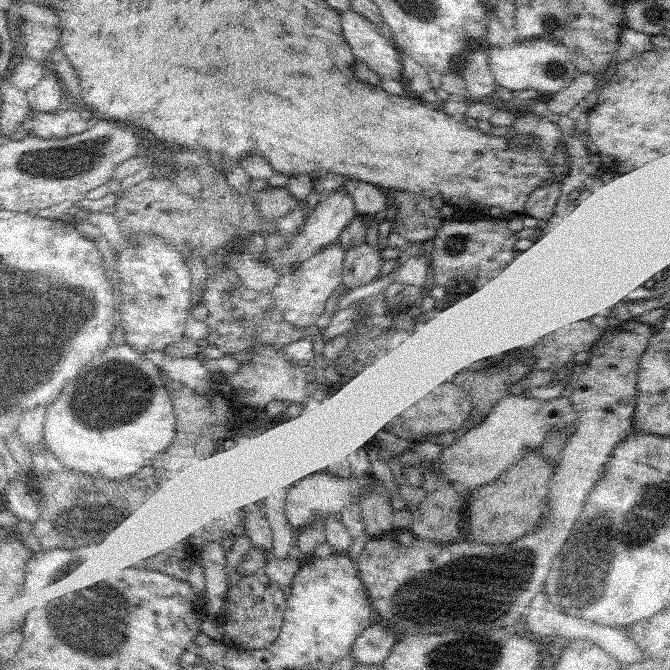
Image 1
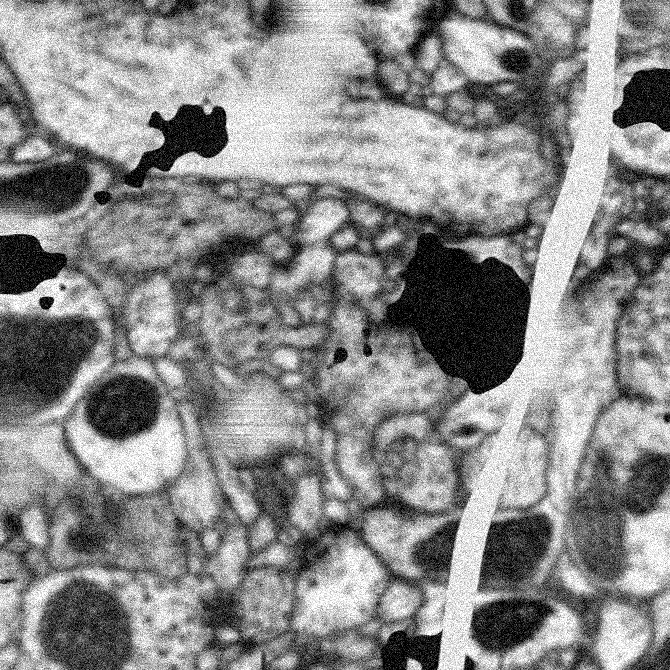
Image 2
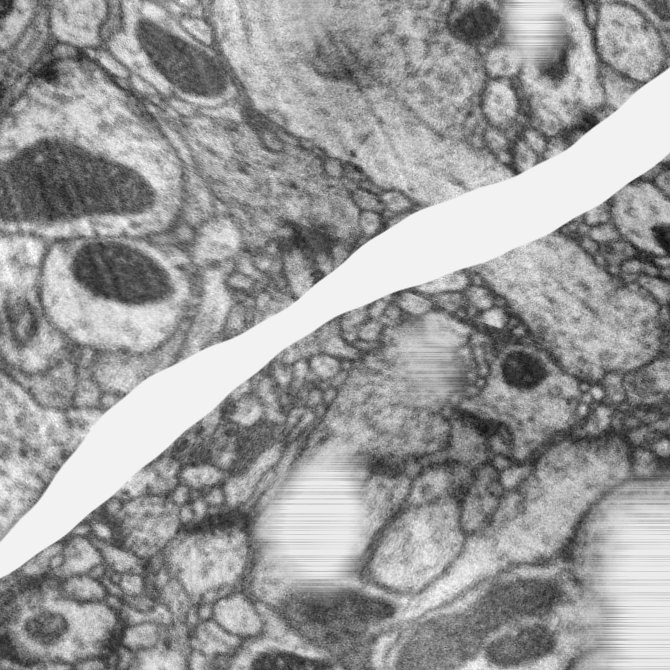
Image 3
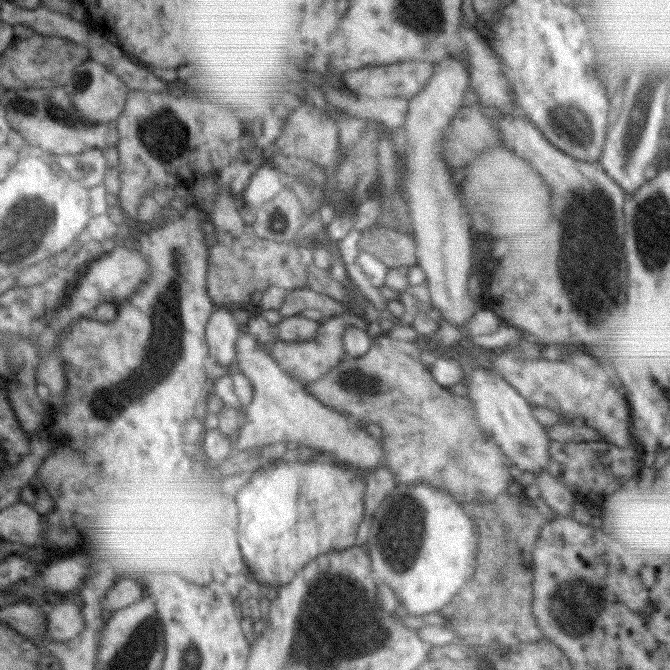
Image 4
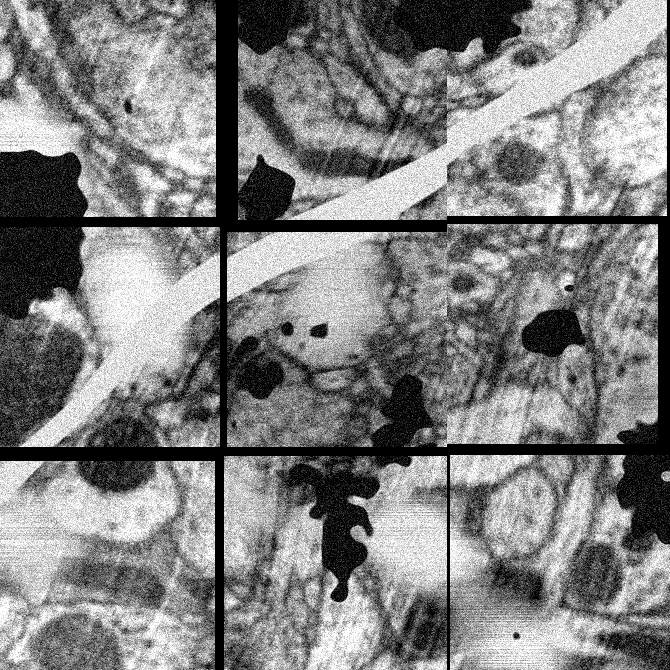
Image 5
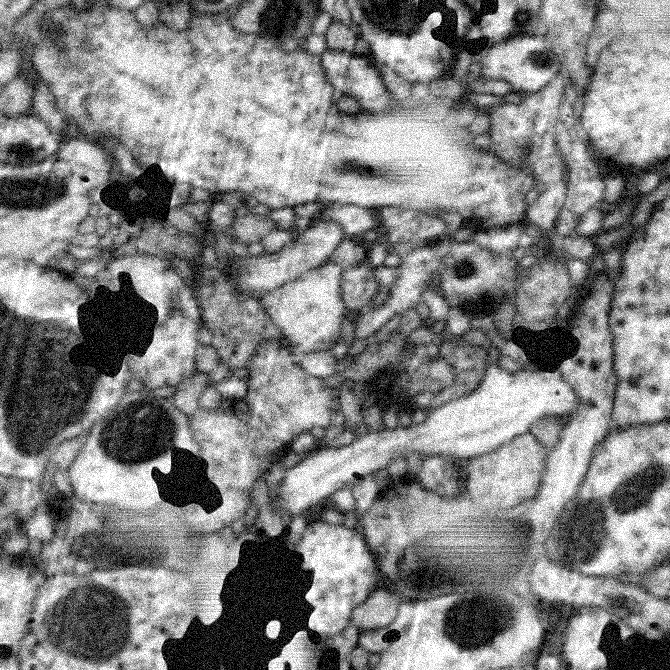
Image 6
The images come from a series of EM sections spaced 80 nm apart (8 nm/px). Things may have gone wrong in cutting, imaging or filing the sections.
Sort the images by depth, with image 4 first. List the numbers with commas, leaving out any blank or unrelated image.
4, 5, 6, 1, 2, 3

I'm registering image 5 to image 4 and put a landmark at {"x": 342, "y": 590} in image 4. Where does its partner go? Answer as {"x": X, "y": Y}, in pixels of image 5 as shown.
{"x": 56, "y": 378}

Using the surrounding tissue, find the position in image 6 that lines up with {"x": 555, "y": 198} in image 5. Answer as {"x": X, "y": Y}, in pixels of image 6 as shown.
{"x": 553, "y": 186}

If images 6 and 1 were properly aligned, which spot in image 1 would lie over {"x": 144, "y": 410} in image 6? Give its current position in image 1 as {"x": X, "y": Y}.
{"x": 114, "y": 374}

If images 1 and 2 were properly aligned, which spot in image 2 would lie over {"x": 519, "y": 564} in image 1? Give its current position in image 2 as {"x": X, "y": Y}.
{"x": 536, "y": 532}

